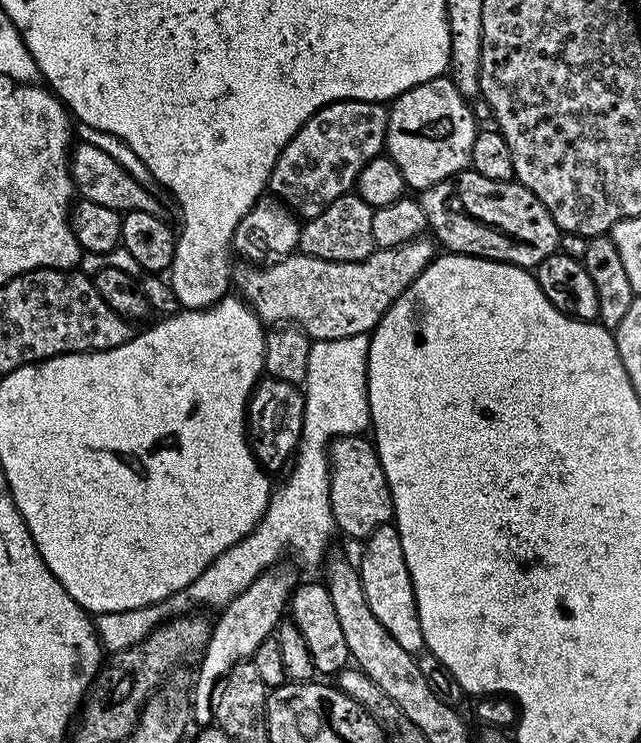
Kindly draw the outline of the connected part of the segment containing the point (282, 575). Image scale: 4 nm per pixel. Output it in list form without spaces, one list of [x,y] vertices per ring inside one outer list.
[[[277,562],[268,571],[256,576],[254,582],[250,582],[250,586],[246,586],[238,598],[230,601],[211,625],[208,644],[198,660],[200,673],[194,676],[194,687],[190,692],[190,716],[195,723],[197,720],[197,725],[208,726],[213,723],[212,695],[216,683],[241,660],[251,660],[258,646],[262,646],[262,642],[269,639],[275,633],[277,624],[281,623],[283,616],[280,615],[283,612],[285,615],[298,583],[295,566],[284,563],[292,562]]]

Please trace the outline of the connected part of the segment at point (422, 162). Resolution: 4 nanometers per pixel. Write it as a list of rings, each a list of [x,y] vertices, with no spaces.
[[[443,75],[422,86],[414,86],[391,101],[384,147],[398,170],[402,170],[408,188],[423,190],[469,167],[477,131],[473,105],[459,93],[454,82]]]

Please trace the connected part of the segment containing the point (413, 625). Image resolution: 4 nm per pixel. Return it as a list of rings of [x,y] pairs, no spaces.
[[[395,523],[383,524],[365,539],[357,568],[360,571],[363,594],[375,618],[386,627],[390,636],[408,653],[415,655],[425,649],[421,620],[416,616],[416,596],[412,579],[402,554],[400,535]]]

